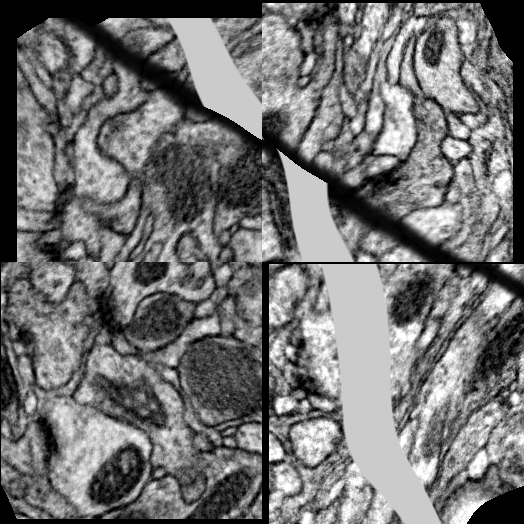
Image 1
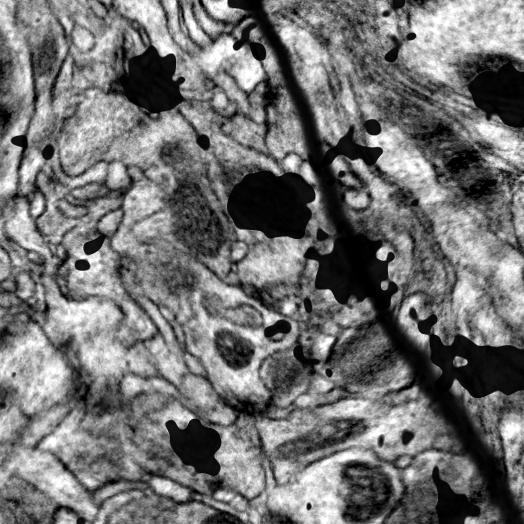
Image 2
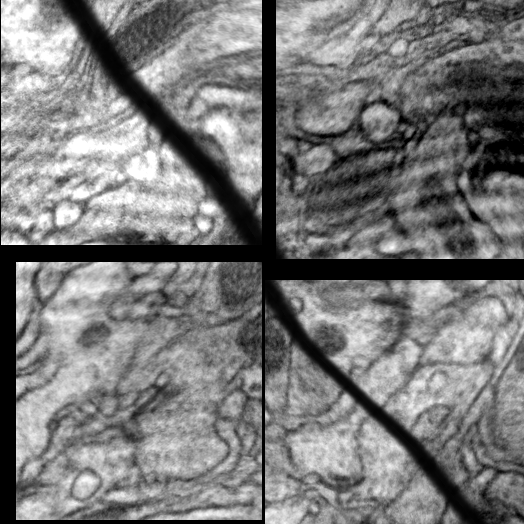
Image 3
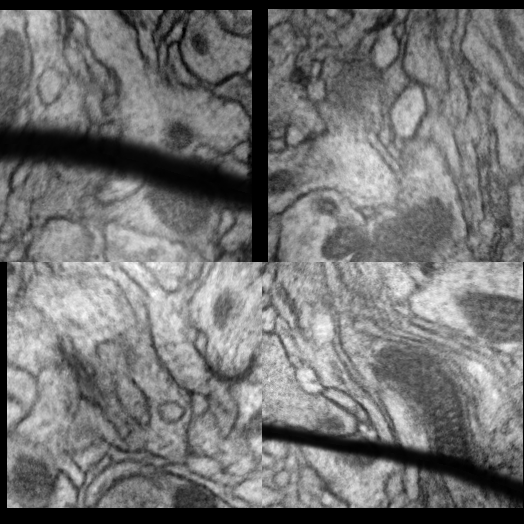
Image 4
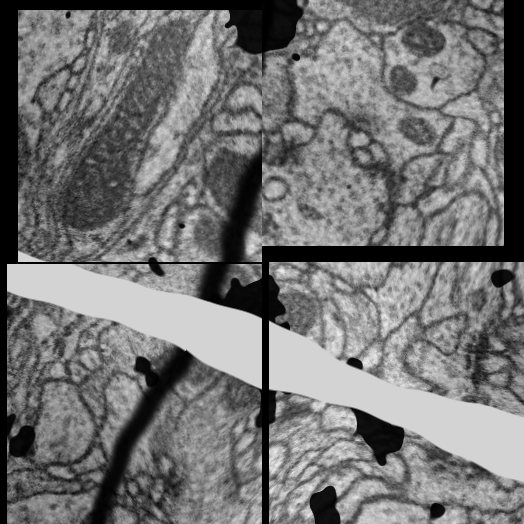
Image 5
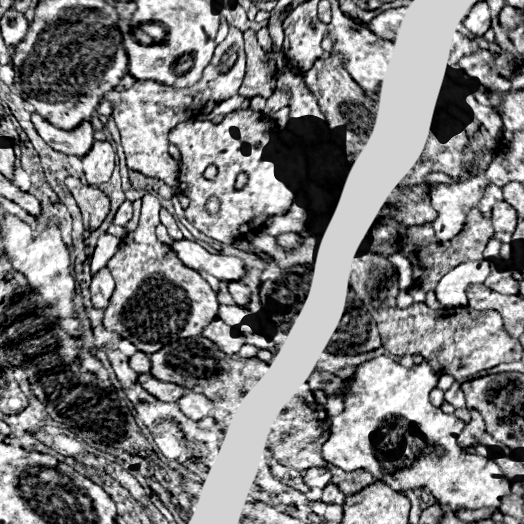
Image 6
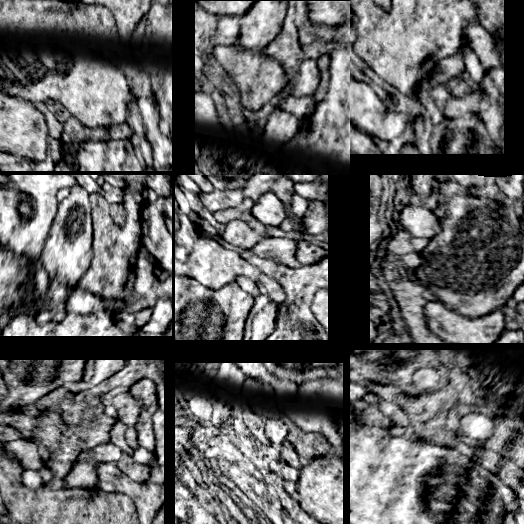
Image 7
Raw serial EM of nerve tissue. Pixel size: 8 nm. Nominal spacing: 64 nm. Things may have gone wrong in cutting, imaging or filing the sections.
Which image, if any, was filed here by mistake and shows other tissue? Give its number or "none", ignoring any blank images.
none

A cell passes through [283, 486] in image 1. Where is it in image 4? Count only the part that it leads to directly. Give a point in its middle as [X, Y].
[438, 128]

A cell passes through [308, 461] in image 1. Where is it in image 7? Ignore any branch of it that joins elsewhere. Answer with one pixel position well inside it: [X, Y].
[258, 79]

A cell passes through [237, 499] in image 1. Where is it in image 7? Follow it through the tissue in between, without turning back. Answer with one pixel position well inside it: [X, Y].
[487, 256]

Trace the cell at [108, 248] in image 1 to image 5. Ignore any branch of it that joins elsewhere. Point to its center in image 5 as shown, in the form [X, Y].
[402, 292]

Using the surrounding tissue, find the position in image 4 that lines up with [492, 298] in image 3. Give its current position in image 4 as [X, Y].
[240, 451]

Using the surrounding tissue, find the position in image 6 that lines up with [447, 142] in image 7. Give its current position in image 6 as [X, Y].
[280, 283]

